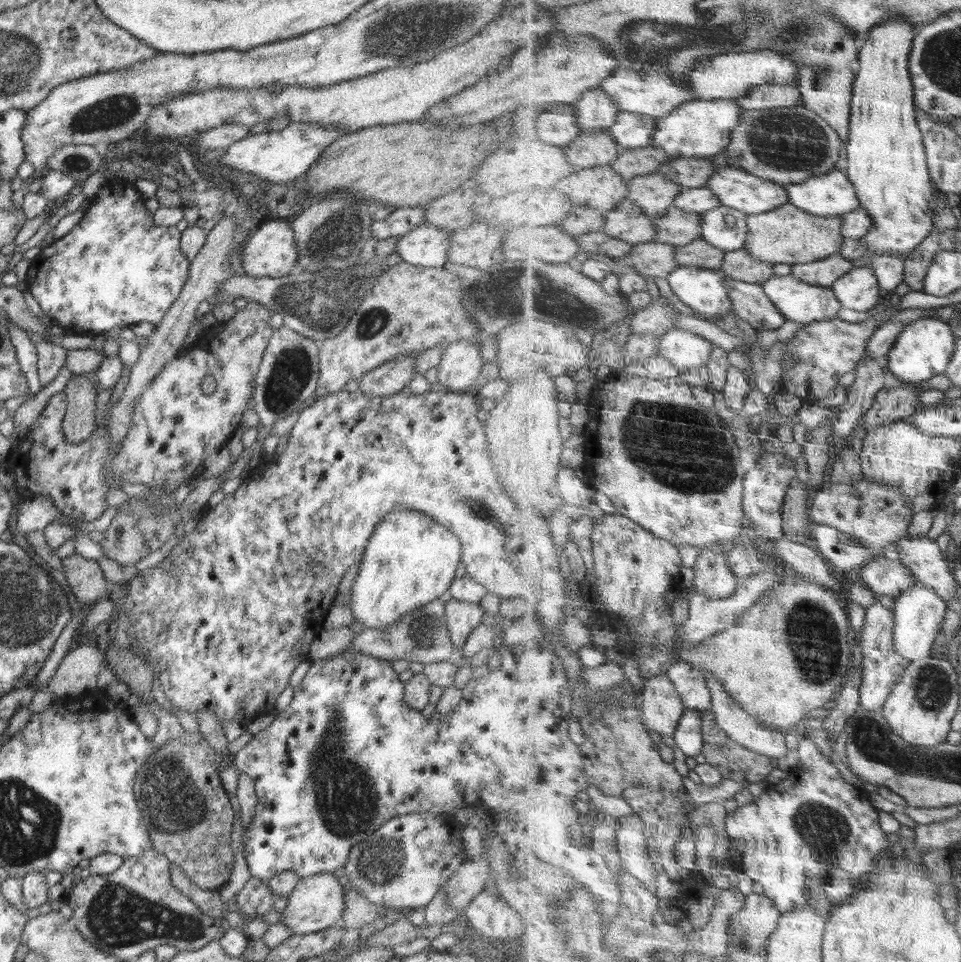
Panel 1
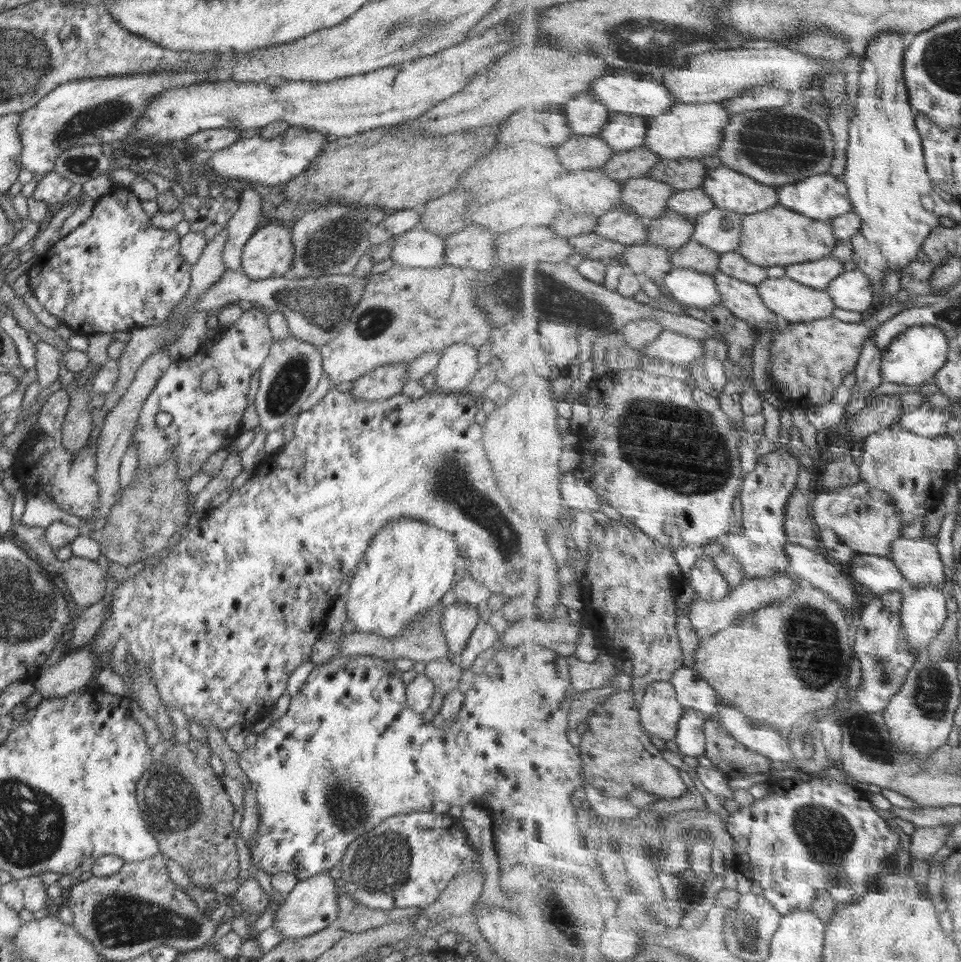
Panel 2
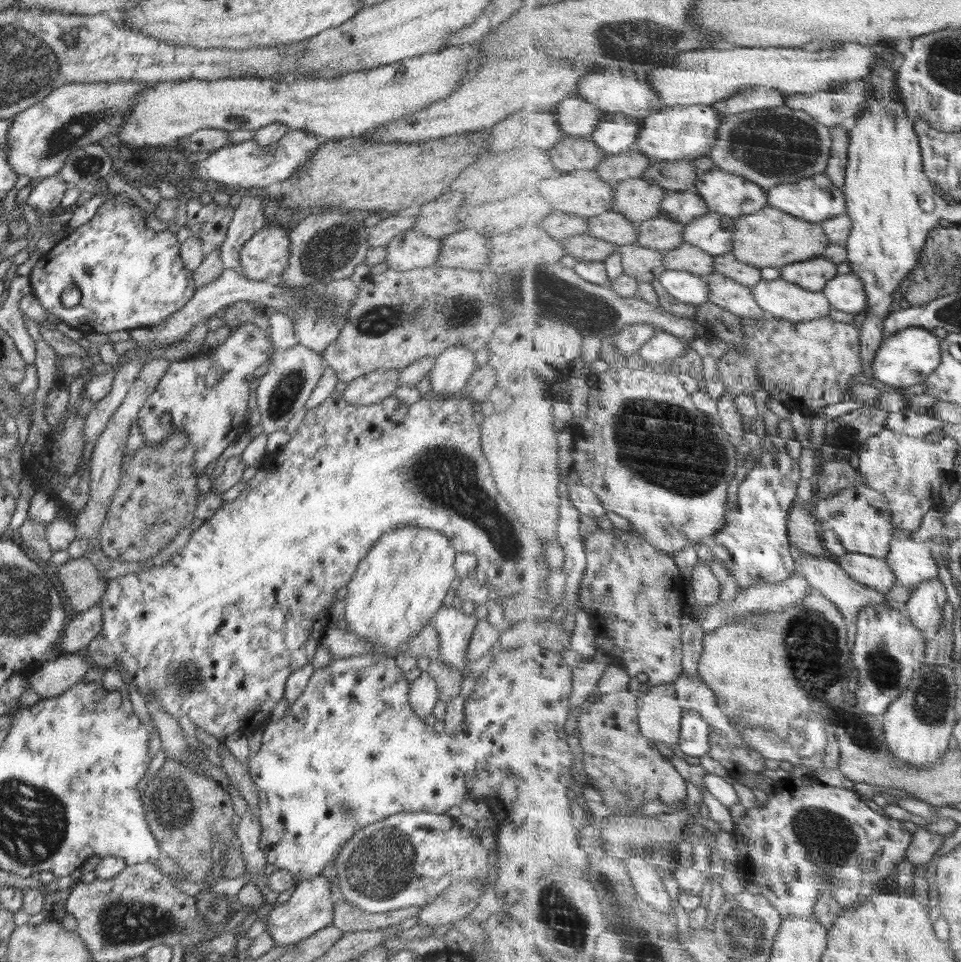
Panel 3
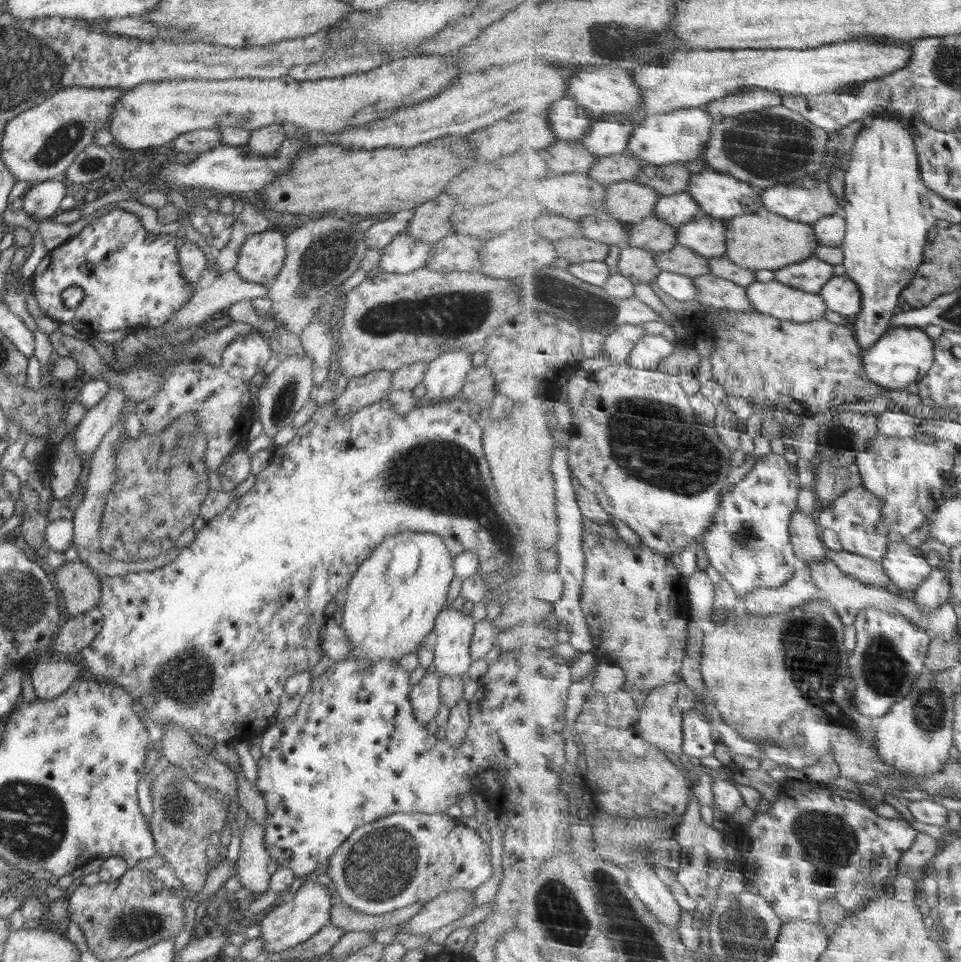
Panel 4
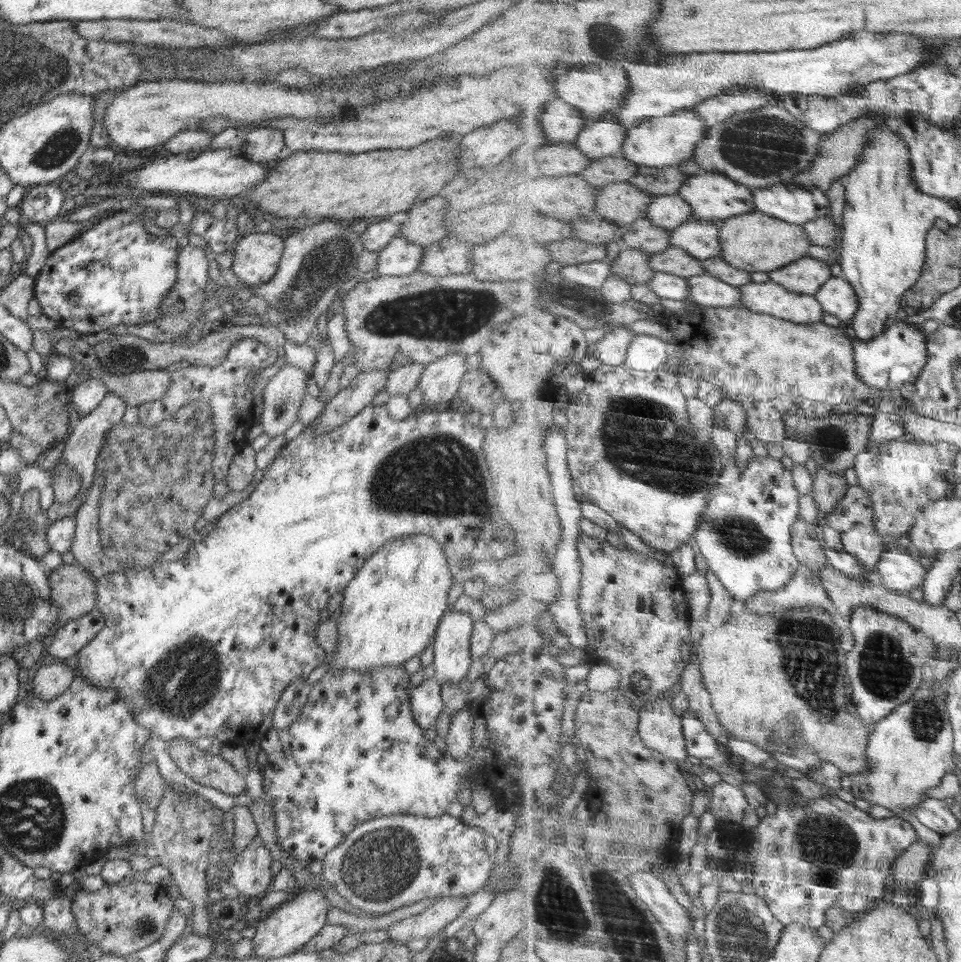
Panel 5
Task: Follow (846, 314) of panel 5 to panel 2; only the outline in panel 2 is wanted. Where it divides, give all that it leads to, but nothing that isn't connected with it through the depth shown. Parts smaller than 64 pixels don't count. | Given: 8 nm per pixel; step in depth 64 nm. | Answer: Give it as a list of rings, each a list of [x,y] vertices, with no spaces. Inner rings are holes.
[[[858,268],[842,273],[828,291],[833,295],[838,307],[846,310],[862,313],[874,306],[874,284],[870,276]]]

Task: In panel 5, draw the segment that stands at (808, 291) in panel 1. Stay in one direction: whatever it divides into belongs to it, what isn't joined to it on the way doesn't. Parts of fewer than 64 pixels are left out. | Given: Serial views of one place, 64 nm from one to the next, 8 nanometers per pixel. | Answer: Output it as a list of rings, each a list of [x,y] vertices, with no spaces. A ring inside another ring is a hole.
[[[772,280],[746,285],[743,288],[744,305],[754,312],[806,325],[822,322],[825,307],[817,295],[800,294]]]

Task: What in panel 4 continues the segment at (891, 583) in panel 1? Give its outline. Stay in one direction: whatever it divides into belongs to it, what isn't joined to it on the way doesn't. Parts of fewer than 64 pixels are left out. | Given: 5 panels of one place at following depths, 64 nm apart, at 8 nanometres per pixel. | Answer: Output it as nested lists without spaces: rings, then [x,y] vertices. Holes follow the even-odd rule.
[[[829,549],[829,560],[843,572],[861,582],[891,588],[890,576],[880,562],[875,562],[852,552],[836,552]]]

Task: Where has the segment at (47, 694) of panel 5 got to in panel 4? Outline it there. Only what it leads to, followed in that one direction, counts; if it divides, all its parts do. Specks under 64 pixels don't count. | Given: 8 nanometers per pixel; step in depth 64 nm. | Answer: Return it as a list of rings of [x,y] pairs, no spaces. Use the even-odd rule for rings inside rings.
[[[75,657],[63,658],[59,662],[38,662],[30,672],[37,699],[60,697],[82,676],[82,670],[80,660]]]

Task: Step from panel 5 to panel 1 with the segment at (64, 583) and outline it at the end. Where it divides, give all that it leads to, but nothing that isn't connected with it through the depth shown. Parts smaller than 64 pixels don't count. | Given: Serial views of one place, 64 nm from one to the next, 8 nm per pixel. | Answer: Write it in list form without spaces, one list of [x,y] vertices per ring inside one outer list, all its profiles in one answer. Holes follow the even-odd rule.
[[[78,554],[62,559],[63,571],[67,582],[76,595],[76,600],[85,608],[91,606],[94,601],[102,600],[106,597],[106,578],[100,565]]]

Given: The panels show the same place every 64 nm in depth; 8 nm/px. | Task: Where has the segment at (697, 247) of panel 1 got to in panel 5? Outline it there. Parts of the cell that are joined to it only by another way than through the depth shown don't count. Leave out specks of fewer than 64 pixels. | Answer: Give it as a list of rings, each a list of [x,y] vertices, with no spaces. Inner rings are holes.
[[[671,246],[664,252],[652,255],[650,266],[660,272],[668,272],[688,279],[706,273],[704,260],[694,258],[684,248],[678,246]]]

